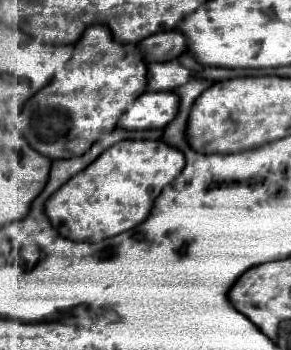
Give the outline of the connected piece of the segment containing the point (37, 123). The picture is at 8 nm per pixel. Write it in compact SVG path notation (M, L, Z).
M103 24L89 26L75 44L73 58L65 66L65 78L35 94L21 112L21 124L25 124L23 130L41 132L21 134L31 148L53 160L83 156L103 134L115 130L119 116L123 116L127 106L145 92L145 86L147 62L141 58L139 46L117 44Z

